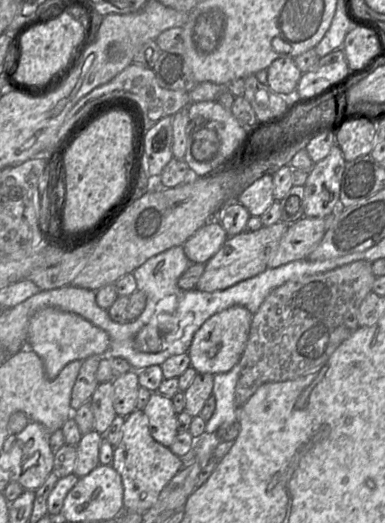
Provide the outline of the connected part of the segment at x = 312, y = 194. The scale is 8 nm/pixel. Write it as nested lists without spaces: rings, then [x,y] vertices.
[[[335,144],[329,154],[314,163],[304,185],[304,216],[326,218],[339,208],[341,179],[346,160]]]

